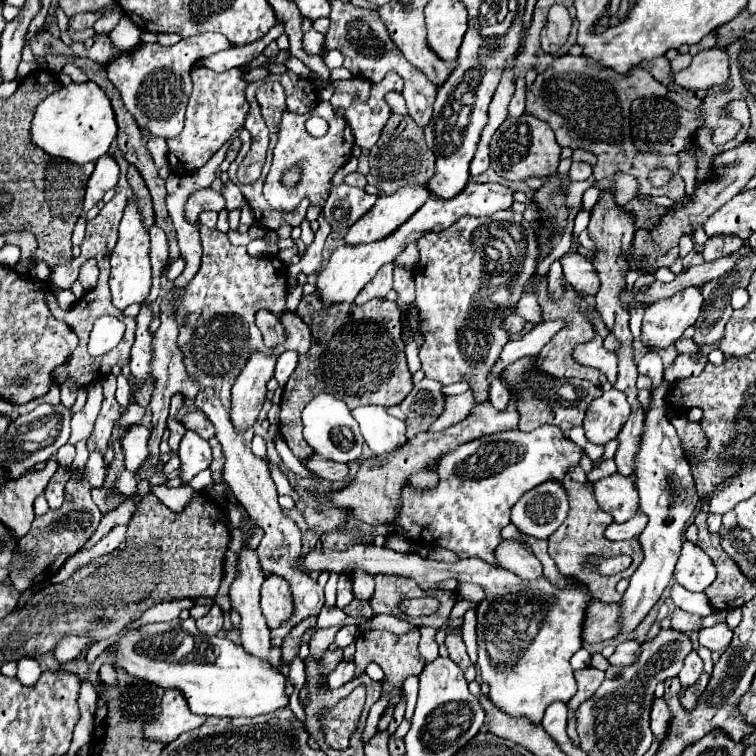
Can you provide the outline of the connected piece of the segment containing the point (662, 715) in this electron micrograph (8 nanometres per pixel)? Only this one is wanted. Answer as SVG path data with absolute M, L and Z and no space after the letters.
M655 699L653 709L651 709L651 731L655 733L655 737L663 739L669 731L669 721L673 719L667 703L663 699Z

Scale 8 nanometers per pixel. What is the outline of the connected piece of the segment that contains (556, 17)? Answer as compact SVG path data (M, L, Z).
M553 5L547 17L547 25L541 31L541 47L545 53L555 55L555 51L559 51L559 47L567 41L571 29L571 17L569 11L561 5Z

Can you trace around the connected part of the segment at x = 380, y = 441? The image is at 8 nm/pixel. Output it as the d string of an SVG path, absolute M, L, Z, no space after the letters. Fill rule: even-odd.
M357 407L351 415L359 423L361 435L375 455L389 453L407 441L405 423L391 417L381 407Z

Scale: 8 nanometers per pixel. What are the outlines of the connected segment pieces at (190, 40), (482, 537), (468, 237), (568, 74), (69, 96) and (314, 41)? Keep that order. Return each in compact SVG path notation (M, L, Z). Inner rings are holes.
M201 33L197 37L187 37L173 47L163 47L159 43L137 43L131 51L123 53L119 59L107 65L107 77L121 93L121 99L133 113L135 121L141 127L147 127L153 135L169 139L179 135L183 129L185 107L191 95L191 67L199 59L205 59L229 47L231 43L221 33Z
M553 425L537 427L531 433L513 429L473 439L437 463L439 483L435 489L415 491L407 483L401 491L397 515L383 525L375 525L371 535L399 535L409 541L425 541L449 549L461 559L477 557L497 567L495 549L503 541L501 529L509 523L511 507L529 489L549 479L561 479L567 467L579 463L581 455L583 451ZM495 451L505 451L505 457ZM441 511L447 517L441 517Z
M499 211L493 213L491 217L461 217L455 225L447 227L445 231L425 233L423 237L417 239L417 249L421 257L417 269L413 269L413 277L417 287L415 307L419 315L419 333L423 337L423 345L419 349L423 371L429 379L435 379L443 385L455 381L467 381L471 385L477 403L487 401L491 385L491 381L487 379L491 367L499 359L505 343L511 339L503 321L505 317L515 313L515 305L521 299L523 287L529 283L529 277L537 273L537 263L539 263L539 245L523 241L523 219L515 217L515 221L511 221L507 213L511 211ZM501 285L505 285L505 291L509 293L507 303L491 301L491 295Z
M563 55L557 57L549 65L549 69L545 69L545 73L539 73L533 85L525 87L525 113L549 123L561 147L591 151L597 157L597 165L593 169L597 181L621 171L633 175L639 181L637 195L665 195L673 201L681 201L685 197L685 191L683 177L677 175L679 155L645 153L633 145L629 107L643 95L663 97L667 95L667 87L655 81L653 75L641 67L633 69L633 77L623 77L611 69L603 69L601 65L585 57ZM653 167L671 169L675 173L675 179L661 189L651 187L649 171Z
M87 81L81 85L65 85L59 91L45 97L35 109L35 117L31 121L29 131L33 145L43 149L47 155L83 165L97 161L101 155L109 151L117 135L117 123L109 97L93 81Z
M303 19L303 49L307 53L313 53L313 55L323 55L323 41L325 41L325 35L317 33L313 27L311 27L311 21L309 19Z

